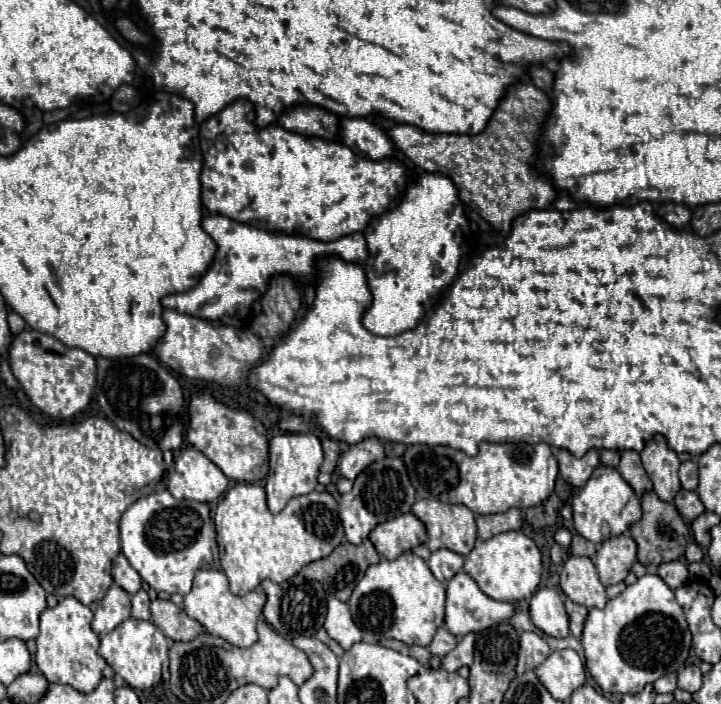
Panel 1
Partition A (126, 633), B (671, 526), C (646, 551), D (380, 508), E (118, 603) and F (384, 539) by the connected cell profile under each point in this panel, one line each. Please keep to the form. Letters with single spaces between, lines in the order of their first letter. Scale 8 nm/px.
A
B C
D
E
F

